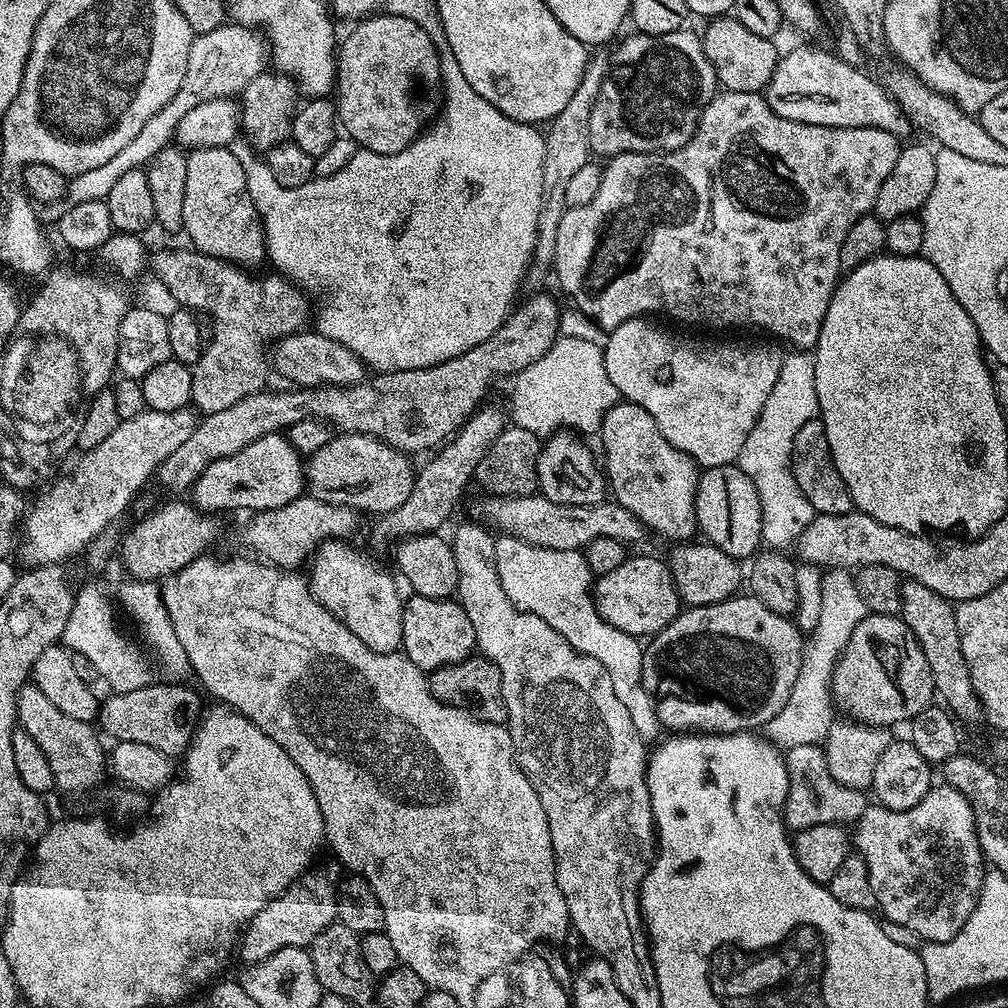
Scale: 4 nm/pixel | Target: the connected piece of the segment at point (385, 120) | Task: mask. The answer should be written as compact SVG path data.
M373 14L353 28L356 29L345 40L343 37L339 41L336 58L334 103L339 127L365 152L398 154L420 137L442 107L440 51L430 34L410 18Z

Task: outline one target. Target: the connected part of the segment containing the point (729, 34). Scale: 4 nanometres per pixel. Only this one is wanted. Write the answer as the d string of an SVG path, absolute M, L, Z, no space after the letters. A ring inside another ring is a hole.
M731 14L709 19L705 24L708 25L705 26L704 32L702 31L704 49L710 66L714 66L716 71L719 87L726 92L763 93L776 69L778 51L776 52L775 43L772 40L762 38L762 34L754 34L751 30L746 30L746 26L742 26L742 22L738 22L736 17Z

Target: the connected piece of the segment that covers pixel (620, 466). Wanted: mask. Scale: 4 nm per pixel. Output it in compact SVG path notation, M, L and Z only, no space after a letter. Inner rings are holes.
M617 402L609 412L604 413L598 439L604 443L605 456L604 460L602 456L602 464L606 469L606 480L610 485L610 492L612 488L613 494L616 495L613 496L615 503L630 510L630 514L639 518L649 533L657 532L658 535L672 540L668 542L691 541L697 531L696 491L701 474L696 461L687 453L676 449L663 437L655 424L655 419L642 406L629 402Z

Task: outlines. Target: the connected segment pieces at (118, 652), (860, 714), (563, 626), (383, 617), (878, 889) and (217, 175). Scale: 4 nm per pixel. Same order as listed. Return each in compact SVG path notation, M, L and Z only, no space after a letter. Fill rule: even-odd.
M88 584L76 592L76 601L72 603L72 613L66 622L62 640L72 652L86 654L86 658L94 662L97 677L101 681L105 680L113 693L138 690L150 683L148 664L143 654L116 629L112 604L96 584Z
M869 614L854 627L833 670L831 694L841 713L876 728L903 725L933 703L930 665L918 638L900 616Z
M501 535L498 567L506 598L510 598L512 605L519 612L529 612L547 620L572 649L602 662L614 682L614 694L618 694L622 706L630 710L634 730L638 730L646 742L659 741L662 725L656 716L656 704L642 686L644 648L637 637L610 626L610 622L596 612L594 577L583 551L539 548L513 536Z
M344 540L321 544L310 561L311 568L312 576L307 577L307 582L314 598L326 606L326 610L339 616L350 634L362 638L362 642L378 654L401 651L404 600L390 573L383 572L370 557L363 556Z
M947 782L937 783L926 798L922 798L918 806L910 806L910 810L895 812L879 806L868 807L854 825L854 848L866 862L870 886L887 923L910 926L921 941L934 944L950 942L950 938L954 938L954 934L966 926L966 918L970 918L976 909L976 897L986 861L978 842L974 810L957 788L952 788Z
M231 147L226 148L197 148L187 153L188 161L186 162L186 198L182 201L182 222L184 223L183 231L188 232L191 247L195 251L213 256L219 260L226 260L230 264L238 264L241 268L256 270L260 263L265 263L268 255L268 247L264 244L264 223L260 221L260 212L254 206L250 198L250 190L246 190L246 174L242 174L242 166L238 163L238 158L234 158Z

